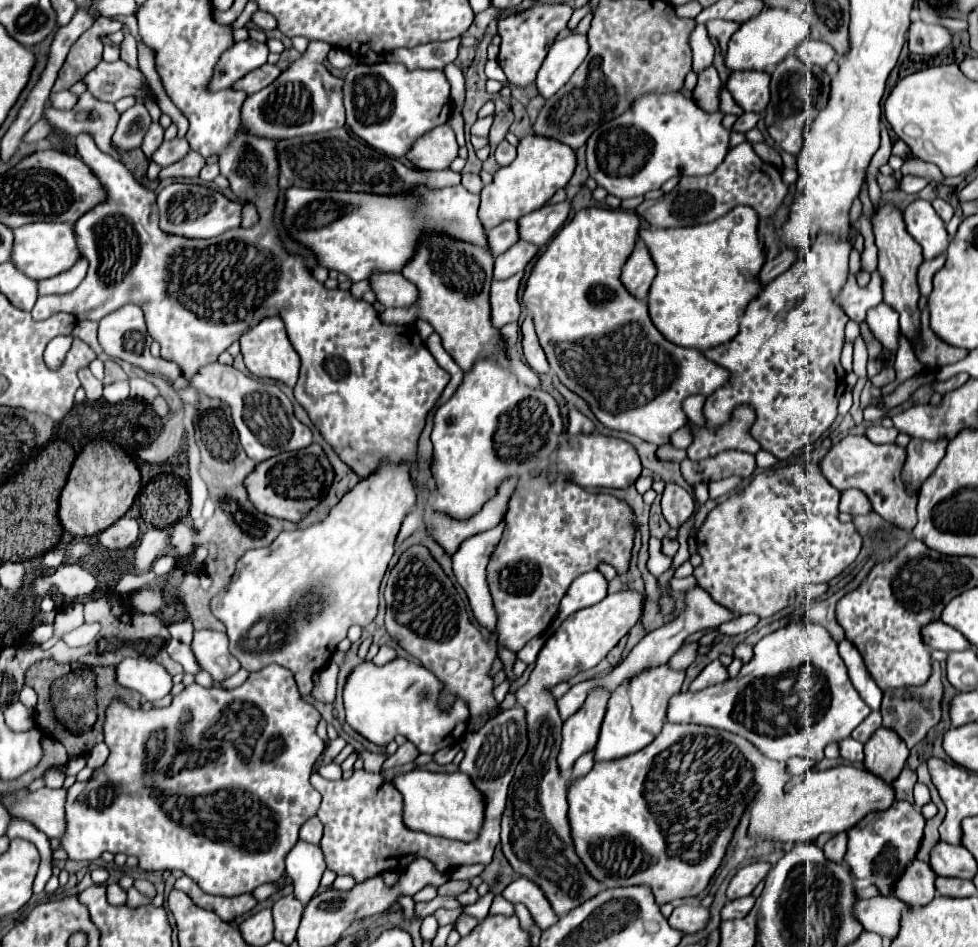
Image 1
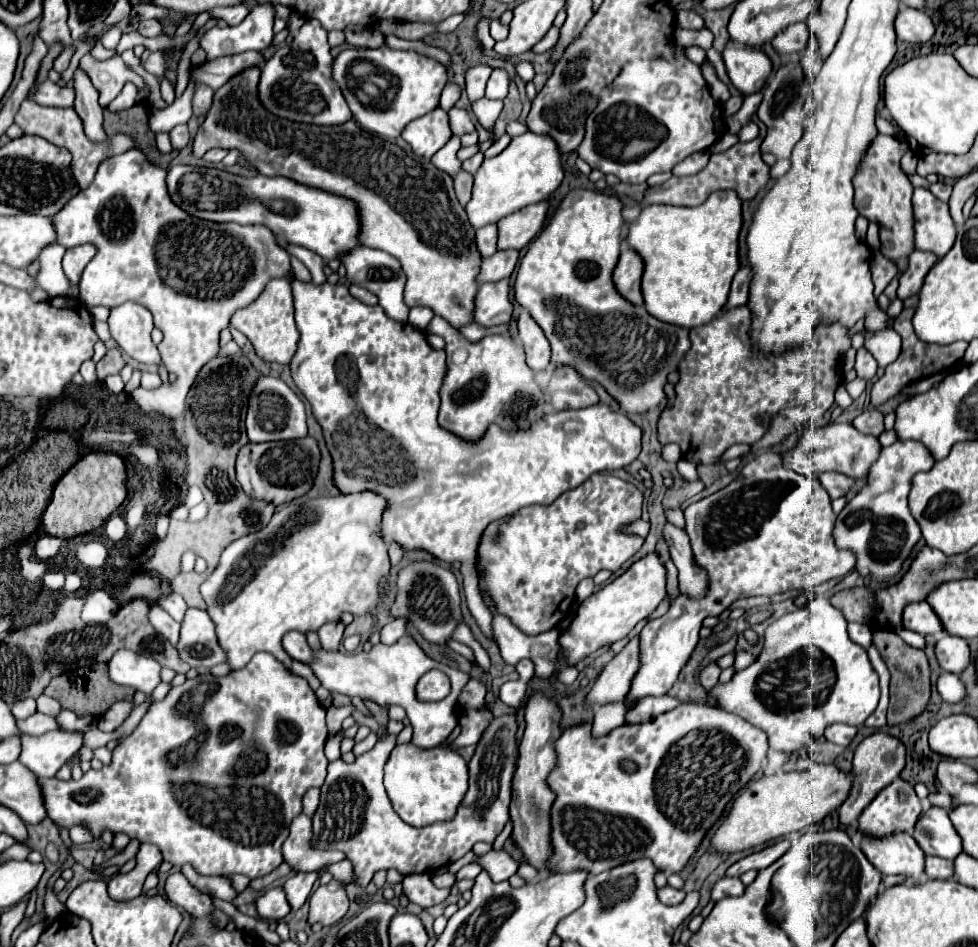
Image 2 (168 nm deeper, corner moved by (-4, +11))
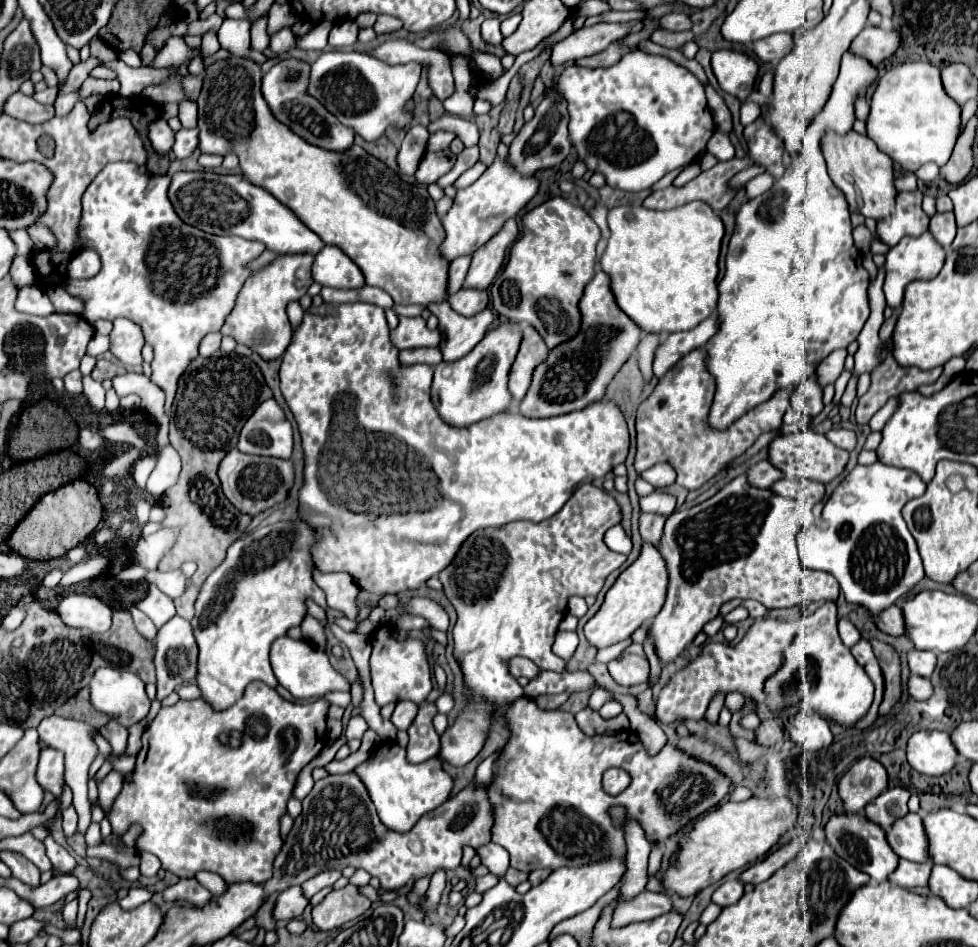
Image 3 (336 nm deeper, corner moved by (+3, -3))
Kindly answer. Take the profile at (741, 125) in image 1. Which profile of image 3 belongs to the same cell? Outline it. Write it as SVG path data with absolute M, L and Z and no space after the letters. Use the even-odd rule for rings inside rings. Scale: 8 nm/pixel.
M744 102L742 104L742 110L740 110L740 122L744 124L744 126L748 126L748 124L752 124L756 118L760 116L760 106L756 104L756 102Z

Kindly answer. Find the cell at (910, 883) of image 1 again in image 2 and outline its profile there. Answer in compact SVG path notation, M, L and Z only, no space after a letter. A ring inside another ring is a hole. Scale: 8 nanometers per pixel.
M895 832L885 838L859 834L861 850L881 874L905 874L919 880L923 874L923 850L907 832Z

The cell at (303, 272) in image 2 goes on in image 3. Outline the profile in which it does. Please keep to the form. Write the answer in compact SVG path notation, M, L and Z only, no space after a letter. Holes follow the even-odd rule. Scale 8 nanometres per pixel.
M293 301L289 303L287 307L287 315L293 327L292 332L294 333L297 326L299 326L299 324L302 322L304 316L304 310L299 301Z

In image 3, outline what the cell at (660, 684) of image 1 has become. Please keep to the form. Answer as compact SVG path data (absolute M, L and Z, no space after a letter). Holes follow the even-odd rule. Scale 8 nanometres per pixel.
M746 474L728 482L710 500L668 516L660 544L668 566L668 592L648 632L662 666L684 652L726 600L752 598L766 608L836 600L840 590L836 578L828 572L808 570L800 562L796 536L802 528L804 512L794 500L752 486Z

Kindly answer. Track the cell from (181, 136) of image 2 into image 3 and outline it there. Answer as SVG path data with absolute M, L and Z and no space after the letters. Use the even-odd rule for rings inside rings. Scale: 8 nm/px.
M182 128L180 132L176 132L176 142L172 146L172 152L176 158L188 158L198 146L198 128L194 130L186 130Z

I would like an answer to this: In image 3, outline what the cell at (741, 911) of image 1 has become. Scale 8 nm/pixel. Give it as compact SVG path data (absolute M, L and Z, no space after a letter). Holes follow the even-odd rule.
M730 880L730 882L724 882L716 888L716 892L712 894L712 902L722 906L722 908L732 906L740 900L742 894L744 894L744 884L738 880Z

